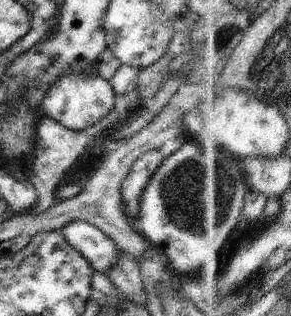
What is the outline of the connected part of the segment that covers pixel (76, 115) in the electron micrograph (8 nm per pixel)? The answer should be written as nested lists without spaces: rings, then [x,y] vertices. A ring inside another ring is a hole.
[[[97,70],[93,74],[67,74],[50,86],[42,103],[42,111],[67,129],[82,132],[112,112],[116,96],[111,83],[104,80]]]

